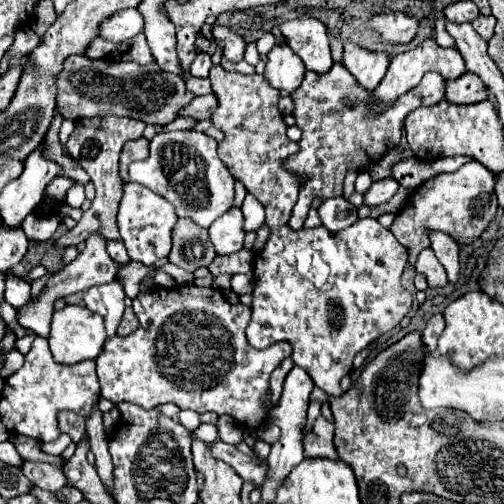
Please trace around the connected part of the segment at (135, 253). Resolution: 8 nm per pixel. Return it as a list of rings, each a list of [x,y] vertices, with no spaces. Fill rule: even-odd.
[[[124,183],[124,197],[118,209],[118,227],[120,237],[126,243],[130,261],[152,265],[158,259],[166,259],[172,251],[172,231],[176,223],[178,223],[176,209],[164,197],[152,193],[148,187],[140,183]]]

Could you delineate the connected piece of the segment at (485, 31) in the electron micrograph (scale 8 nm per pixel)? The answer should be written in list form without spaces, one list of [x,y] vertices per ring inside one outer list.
[[[480,15],[476,21],[472,21],[472,27],[478,31],[478,35],[482,39],[490,39],[494,35],[494,27],[496,27],[496,17],[492,15]]]

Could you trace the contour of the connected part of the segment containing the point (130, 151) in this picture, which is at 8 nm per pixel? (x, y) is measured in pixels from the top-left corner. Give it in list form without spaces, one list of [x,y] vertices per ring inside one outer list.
[[[140,137],[140,139],[128,141],[128,145],[124,145],[122,155],[120,155],[120,177],[128,181],[128,165],[144,157],[148,157],[148,139]]]

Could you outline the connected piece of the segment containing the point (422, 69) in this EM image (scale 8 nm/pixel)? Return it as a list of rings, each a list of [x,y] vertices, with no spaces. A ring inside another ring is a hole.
[[[428,37],[428,39],[424,39],[420,45],[416,45],[414,49],[404,51],[404,53],[398,53],[396,57],[392,57],[390,67],[388,67],[388,73],[386,73],[386,77],[380,81],[380,85],[374,89],[370,103],[372,103],[372,105],[374,105],[374,103],[382,103],[382,105],[394,103],[394,101],[396,101],[400,95],[404,95],[408,89],[416,87],[416,85],[420,83],[422,75],[428,73],[428,71],[436,71],[436,73],[440,73],[444,79],[456,79],[456,77],[460,77],[462,73],[466,73],[466,67],[464,67],[464,59],[462,59],[462,55],[458,53],[458,49],[444,49],[444,47],[440,47],[432,37]]]

